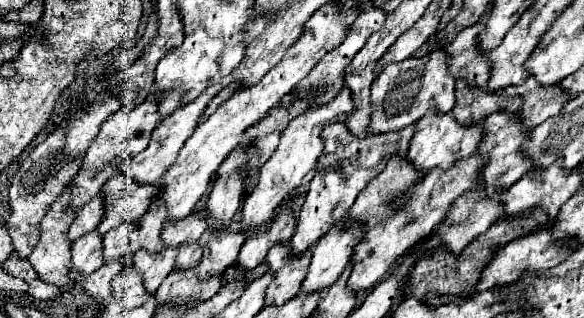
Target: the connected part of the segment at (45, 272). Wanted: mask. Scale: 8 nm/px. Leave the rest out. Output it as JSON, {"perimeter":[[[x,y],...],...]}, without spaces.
{"perimeter":[[[64,191],[54,203],[52,207],[48,209],[44,221],[42,221],[42,231],[40,231],[40,241],[38,245],[34,247],[34,251],[30,253],[28,261],[32,263],[32,267],[38,271],[38,275],[46,281],[46,283],[52,283],[52,285],[60,285],[64,291],[70,291],[74,287],[74,283],[70,281],[68,277],[68,271],[70,271],[70,249],[72,249],[72,241],[68,239],[68,227],[72,225],[72,221],[76,219],[78,215],[78,209],[68,209],[70,207],[70,201],[72,201],[72,195],[68,191]]]}

